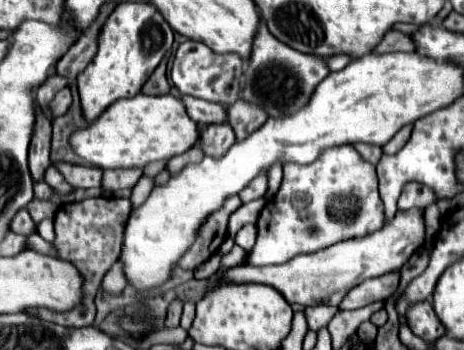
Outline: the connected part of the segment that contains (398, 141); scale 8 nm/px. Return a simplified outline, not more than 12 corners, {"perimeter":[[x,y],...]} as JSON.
{"perimeter":[[412,124],[396,132],[386,146],[384,154],[396,154],[408,142]]}

